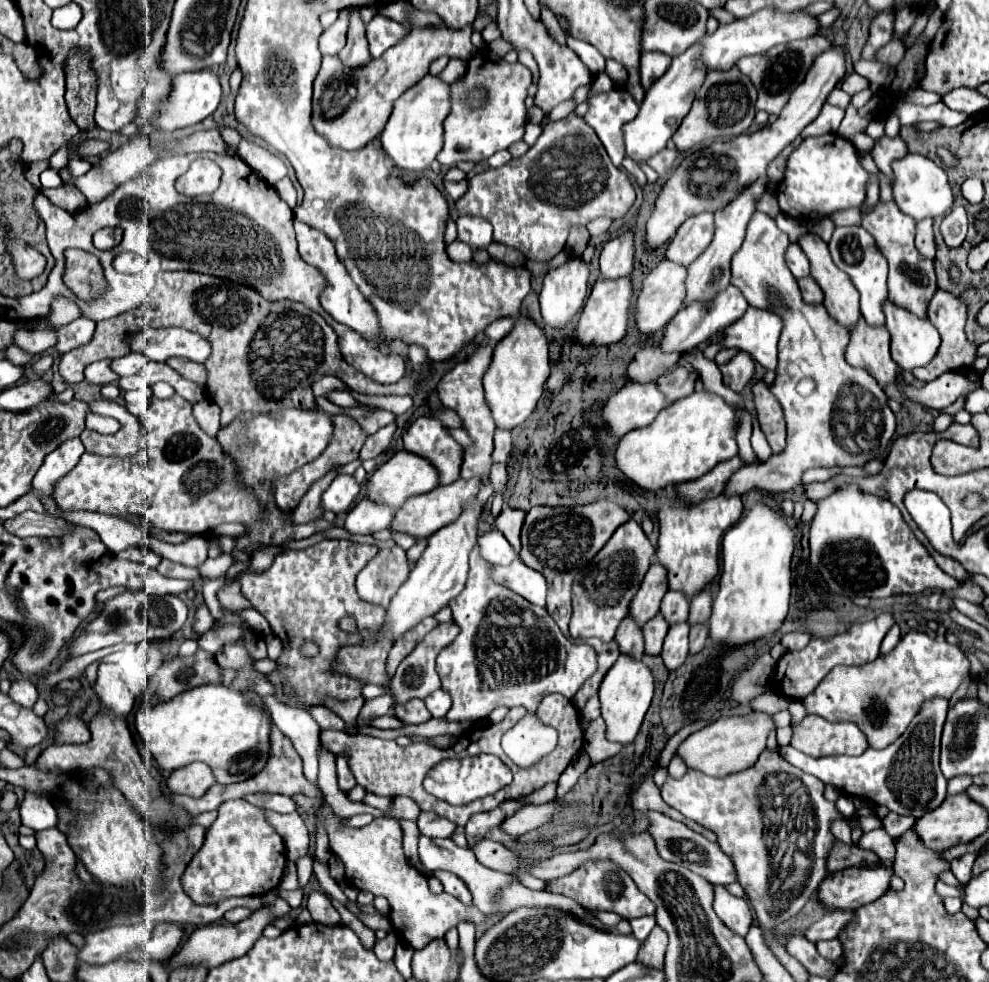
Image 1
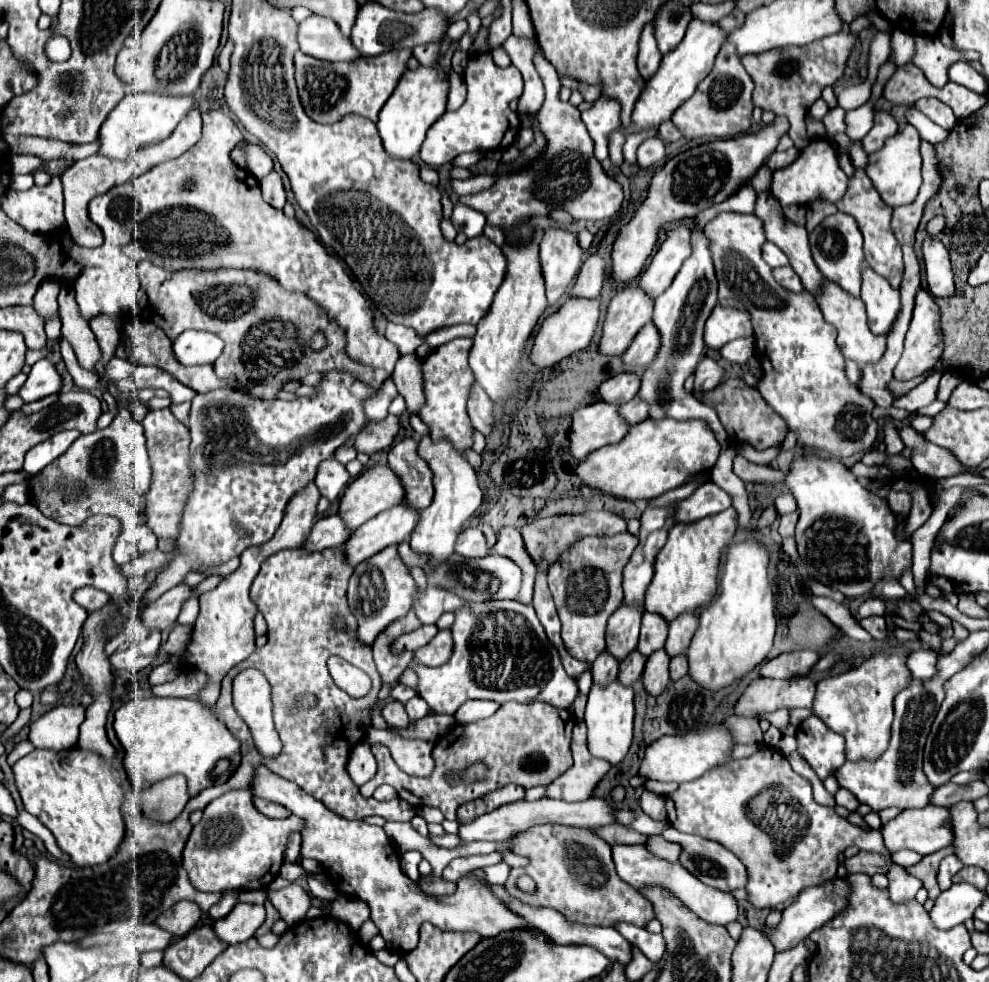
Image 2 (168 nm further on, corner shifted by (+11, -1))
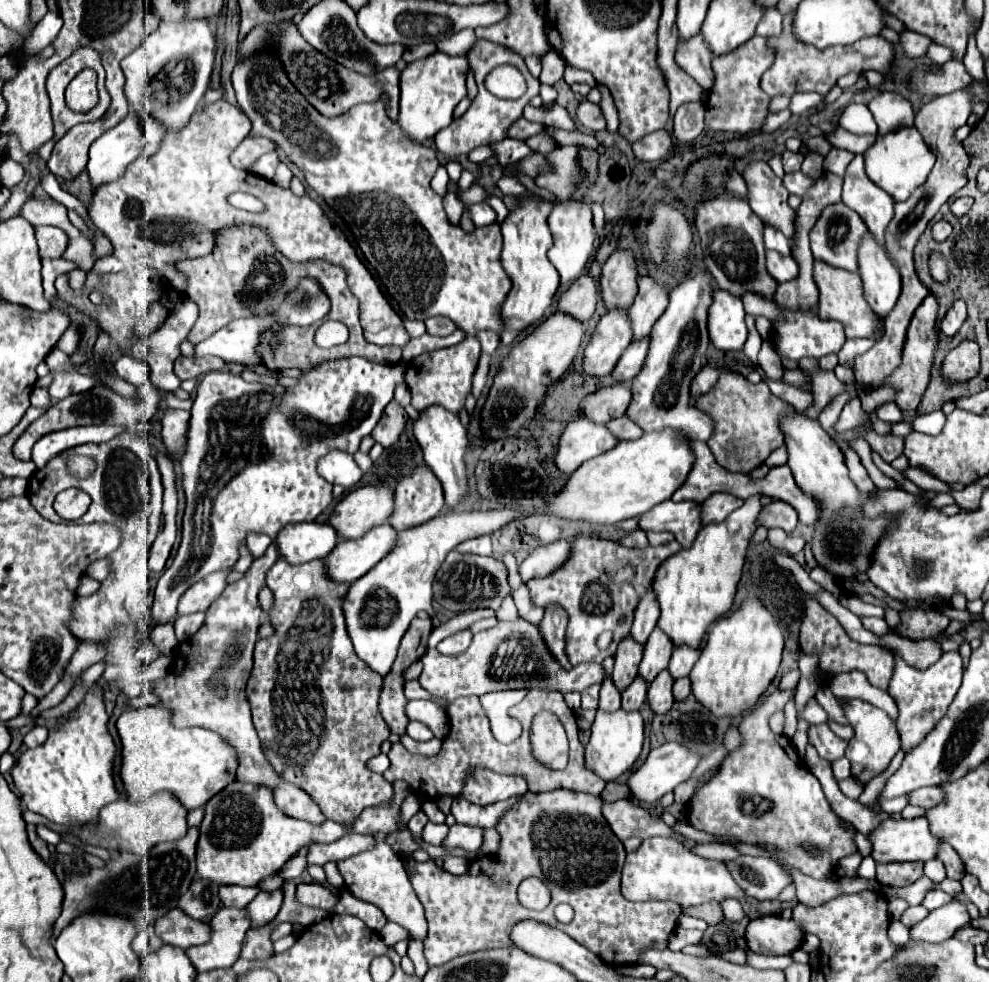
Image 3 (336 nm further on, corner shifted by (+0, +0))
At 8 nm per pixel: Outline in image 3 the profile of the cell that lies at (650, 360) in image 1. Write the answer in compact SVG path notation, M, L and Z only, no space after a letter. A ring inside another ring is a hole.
M615 382L607 388L599 388L581 402L581 414L593 424L605 424L617 416L623 416L629 408L629 388L623 382Z

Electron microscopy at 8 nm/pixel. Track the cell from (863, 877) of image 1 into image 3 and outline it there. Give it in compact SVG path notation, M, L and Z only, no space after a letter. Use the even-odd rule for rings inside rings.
M763 916L749 922L745 940L749 950L755 954L781 956L799 948L803 932L793 920L785 920L781 916Z

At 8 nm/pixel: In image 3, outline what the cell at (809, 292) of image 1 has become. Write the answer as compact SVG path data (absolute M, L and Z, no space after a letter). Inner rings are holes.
M767 250L765 258L767 258L767 272L777 282L793 280L797 276L797 272L799 272L799 266L797 266L797 262L791 256L783 256L779 252Z

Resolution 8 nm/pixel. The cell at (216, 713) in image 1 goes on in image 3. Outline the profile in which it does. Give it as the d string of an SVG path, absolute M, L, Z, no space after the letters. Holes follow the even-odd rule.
M145 706L139 710L125 710L117 720L117 732L121 738L121 780L131 802L143 802L157 792L173 794L187 810L195 810L207 804L221 788L235 780L237 772L237 754L229 744L225 744L217 734L203 728L173 728L169 722L169 710L161 706Z

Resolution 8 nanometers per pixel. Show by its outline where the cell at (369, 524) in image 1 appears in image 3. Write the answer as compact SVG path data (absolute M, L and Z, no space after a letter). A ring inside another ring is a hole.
M287 524L275 538L279 556L291 566L323 560L337 544L337 534L329 524Z

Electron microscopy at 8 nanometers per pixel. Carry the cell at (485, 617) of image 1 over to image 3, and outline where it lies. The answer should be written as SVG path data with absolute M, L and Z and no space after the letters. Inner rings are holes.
M523 618L517 622L501 622L499 626L479 632L473 636L471 646L459 656L439 656L437 650L427 650L421 658L423 672L419 682L425 690L435 696L441 696L453 702L459 696L483 696L495 690L509 690L509 688L549 688L559 692L571 692L593 684L601 684L609 674L603 670L601 664L585 662L573 666L569 672L563 670L541 640L537 626L525 622ZM505 644L505 656L495 656L497 648Z

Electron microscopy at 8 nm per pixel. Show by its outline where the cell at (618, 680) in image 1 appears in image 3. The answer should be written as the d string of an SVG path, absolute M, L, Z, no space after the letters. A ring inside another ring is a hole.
M597 710L595 722L591 726L591 738L585 746L585 768L589 768L601 780L613 782L635 764L635 760L641 754L641 746L643 746L643 718L639 712Z

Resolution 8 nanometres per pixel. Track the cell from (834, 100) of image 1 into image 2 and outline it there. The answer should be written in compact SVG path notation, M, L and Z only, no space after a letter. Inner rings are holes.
M834 33L810 45L772 49L766 53L742 57L742 65L756 85L752 95L754 107L760 107L762 111L788 115L790 119L788 135L794 141L796 149L802 149L810 141L806 131L806 113L812 107L812 103L820 99L822 89L834 85L834 81L842 77L852 45L854 37L850 33Z

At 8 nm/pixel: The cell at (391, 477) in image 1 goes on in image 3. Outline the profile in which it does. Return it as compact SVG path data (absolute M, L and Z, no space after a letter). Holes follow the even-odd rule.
M385 486L351 490L329 516L339 540L357 540L375 526L387 522L393 512L393 492Z

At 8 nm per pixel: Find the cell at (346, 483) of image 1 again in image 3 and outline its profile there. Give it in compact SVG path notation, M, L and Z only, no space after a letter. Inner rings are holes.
M331 450L317 462L317 472L331 484L341 484L343 488L351 488L359 482L361 470L355 464L353 456L341 450Z

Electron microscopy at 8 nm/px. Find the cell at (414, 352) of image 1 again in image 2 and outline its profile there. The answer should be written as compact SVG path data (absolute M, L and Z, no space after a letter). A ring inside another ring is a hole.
M388 323L384 335L388 341L392 341L398 347L400 355L412 355L422 345L422 339L416 335L416 331L410 327L404 327L404 325Z

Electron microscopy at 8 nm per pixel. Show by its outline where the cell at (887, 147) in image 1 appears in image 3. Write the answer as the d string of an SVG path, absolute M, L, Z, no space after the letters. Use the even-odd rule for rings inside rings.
M881 92L869 102L869 110L875 116L879 134L887 134L901 126L913 126L913 106L897 92Z

